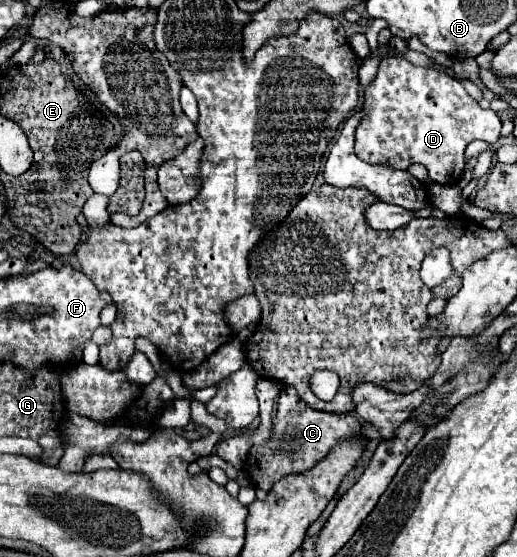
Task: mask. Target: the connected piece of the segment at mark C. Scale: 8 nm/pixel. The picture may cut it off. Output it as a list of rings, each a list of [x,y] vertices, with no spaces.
[[[293,389],[281,391],[279,409],[273,419],[273,437],[281,439],[279,441],[281,445],[277,451],[269,449],[267,443],[261,447],[255,447],[243,465],[243,471],[247,473],[247,477],[251,477],[251,481],[255,481],[255,487],[261,487],[265,491],[269,491],[275,485],[275,481],[283,479],[285,475],[303,473],[307,469],[313,469],[341,441],[363,441],[365,439],[361,435],[361,425],[355,417],[315,411],[307,403],[299,401],[299,397],[295,397]]]

